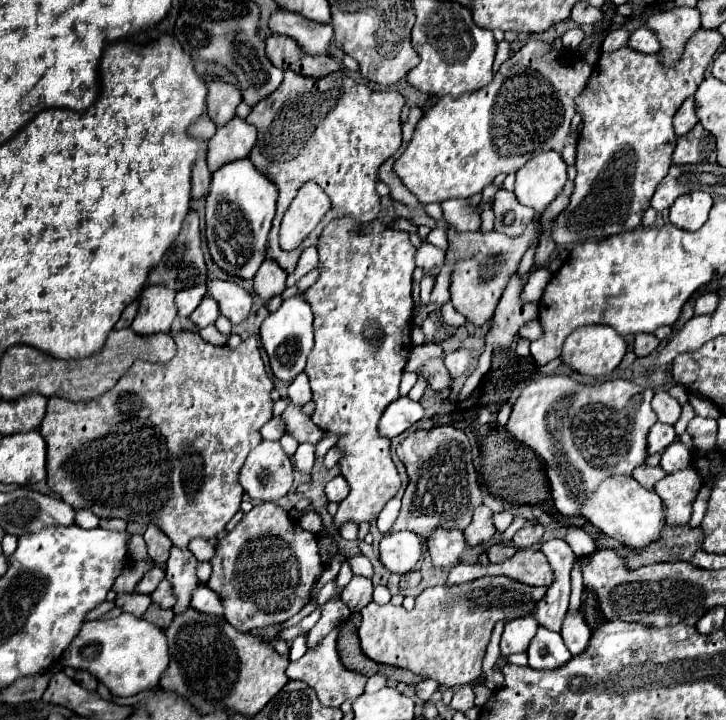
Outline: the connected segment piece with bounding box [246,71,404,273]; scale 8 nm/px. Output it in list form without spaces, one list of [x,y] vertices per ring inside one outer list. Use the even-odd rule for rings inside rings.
[[[294,71],[284,73],[284,81],[280,89],[272,97],[266,97],[260,101],[260,105],[252,107],[252,113],[248,115],[248,123],[252,123],[258,129],[258,141],[250,153],[250,161],[254,167],[266,175],[276,187],[278,187],[278,203],[276,203],[276,217],[272,225],[272,233],[268,239],[268,259],[276,261],[286,273],[292,273],[296,269],[300,253],[318,243],[318,237],[324,227],[340,217],[350,217],[358,225],[368,225],[372,223],[378,213],[380,213],[380,197],[376,193],[376,179],[378,179],[378,169],[380,165],[398,151],[402,143],[400,135],[400,111],[404,107],[404,97],[396,91],[370,91],[366,85],[356,83],[344,75],[342,71],[330,73],[324,79],[308,79],[302,77]],[[306,181],[316,181],[332,201],[332,209],[326,213],[324,219],[316,227],[310,237],[306,237],[296,251],[284,251],[278,245],[278,231],[280,231],[280,221],[284,211],[288,209],[288,203],[296,197],[296,191],[300,185]]]

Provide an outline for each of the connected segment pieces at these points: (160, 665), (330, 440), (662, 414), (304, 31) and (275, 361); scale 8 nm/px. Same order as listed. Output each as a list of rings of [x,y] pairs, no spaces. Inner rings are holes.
[[[120,613],[114,619],[86,621],[80,633],[60,659],[64,667],[84,669],[104,683],[116,697],[132,697],[144,689],[158,687],[162,673],[168,669],[168,641],[160,627],[138,619],[130,613]]]
[[[324,435],[324,437],[314,445],[314,447],[316,447],[316,451],[314,451],[316,457],[324,457],[334,443],[336,443],[336,437],[334,437],[334,435]]]
[[[656,391],[652,399],[652,409],[658,415],[658,421],[674,425],[680,417],[680,405],[674,397],[670,397],[666,391]]]
[[[284,9],[272,13],[270,29],[278,35],[292,37],[300,45],[300,49],[304,49],[310,55],[328,55],[328,49],[334,43],[334,31],[330,23],[320,25]]]
[[[300,297],[286,299],[276,313],[270,313],[262,327],[260,327],[260,341],[270,357],[270,367],[276,379],[280,381],[294,381],[296,375],[300,375],[306,367],[306,357],[312,351],[314,345],[314,333],[312,333],[312,309],[310,305]]]

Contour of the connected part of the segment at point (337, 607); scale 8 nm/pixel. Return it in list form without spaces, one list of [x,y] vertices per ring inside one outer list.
[[[330,599],[322,611],[320,621],[308,631],[308,647],[312,647],[316,641],[320,641],[320,637],[324,637],[324,633],[328,633],[332,627],[346,621],[348,615],[350,615],[350,609],[340,599]]]

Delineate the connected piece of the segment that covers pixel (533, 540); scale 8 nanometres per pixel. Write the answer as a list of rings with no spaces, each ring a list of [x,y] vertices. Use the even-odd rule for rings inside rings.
[[[528,523],[528,525],[522,527],[520,531],[516,531],[512,543],[514,543],[514,547],[518,547],[518,549],[526,549],[526,547],[532,547],[532,545],[540,543],[542,533],[544,533],[544,529],[542,529],[540,523]]]

